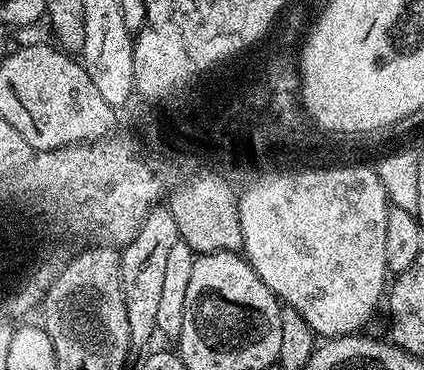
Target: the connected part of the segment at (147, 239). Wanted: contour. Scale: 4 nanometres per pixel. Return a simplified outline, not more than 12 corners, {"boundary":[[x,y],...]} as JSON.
{"boundary":[[157,207],[119,252],[120,276],[139,345],[157,334],[166,261],[180,240]]}

